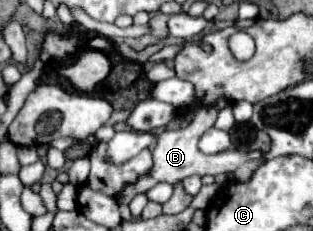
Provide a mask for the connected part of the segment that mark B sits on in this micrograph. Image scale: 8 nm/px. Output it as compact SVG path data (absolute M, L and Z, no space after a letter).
M209 106L209 108L199 108L199 112L193 116L191 124L179 130L165 130L157 136L155 148L153 148L153 168L151 174L143 174L143 178L139 178L139 182L133 182L131 186L123 186L123 190L117 194L117 202L119 204L129 204L137 194L145 194L147 190L151 190L153 186L157 186L159 182L167 182L171 186L183 182L187 176L205 176L205 174L233 174L237 180L249 180L251 172L263 162L263 154L259 150L239 150L228 149L217 154L203 154L197 148L197 140L199 136L209 130L213 126L217 118L217 108Z

